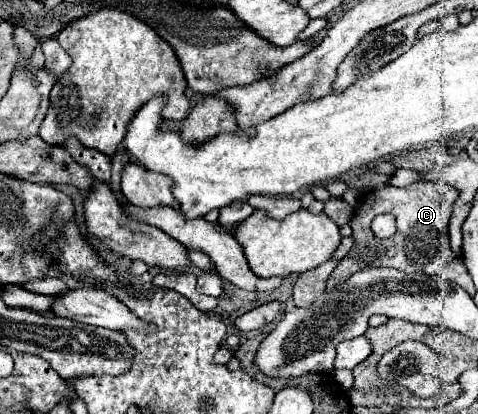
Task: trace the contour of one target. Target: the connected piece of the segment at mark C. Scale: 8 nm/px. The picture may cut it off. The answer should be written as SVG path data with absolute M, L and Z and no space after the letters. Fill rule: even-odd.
M415 182L405 188L385 186L381 190L367 192L359 210L351 218L353 248L331 272L327 290L333 290L335 286L347 282L349 276L365 268L387 266L401 272L437 276L449 264L449 260L453 260L453 252L449 248L449 220L455 200L457 190L441 182ZM377 214L393 214L397 220L397 232L387 240L379 240L371 232L371 218Z

